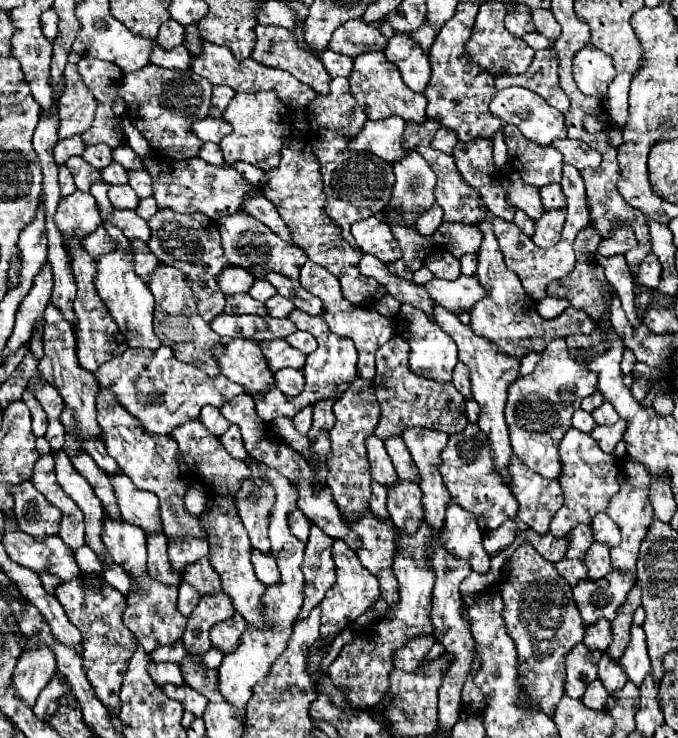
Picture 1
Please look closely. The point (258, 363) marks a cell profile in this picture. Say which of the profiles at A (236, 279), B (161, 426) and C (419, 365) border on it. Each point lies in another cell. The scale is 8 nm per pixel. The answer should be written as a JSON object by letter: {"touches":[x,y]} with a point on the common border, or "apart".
{"A":"apart","B":{"touches":[233,381]},"C":"apart"}

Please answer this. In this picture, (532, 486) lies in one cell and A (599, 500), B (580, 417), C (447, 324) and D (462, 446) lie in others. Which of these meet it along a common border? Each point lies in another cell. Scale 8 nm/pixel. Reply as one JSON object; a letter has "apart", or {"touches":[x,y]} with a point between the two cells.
{"A":{"touches":[561,504]},"B":"apart","C":{"touches":[508,469]},"D":{"touches":[515,499]}}

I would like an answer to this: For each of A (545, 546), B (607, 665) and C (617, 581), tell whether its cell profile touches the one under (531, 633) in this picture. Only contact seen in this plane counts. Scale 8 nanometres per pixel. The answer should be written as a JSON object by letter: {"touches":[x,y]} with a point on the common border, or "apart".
{"A":{"touches":[539,553]},"B":"apart","C":{"touches":[577,608]}}

